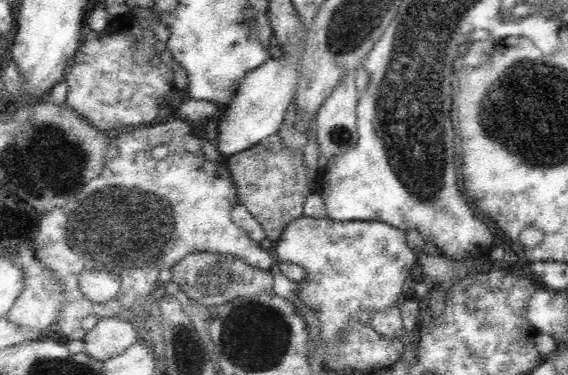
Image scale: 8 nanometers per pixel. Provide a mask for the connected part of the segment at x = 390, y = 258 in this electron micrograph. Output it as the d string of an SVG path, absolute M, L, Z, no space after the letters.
M303 214L289 222L277 240L278 260L298 264L306 271L305 277L297 283L297 299L307 308L314 310L319 326L320 338L328 342L338 336L352 316L362 310L382 310L397 304L402 286L410 275L414 264L417 266L413 249L406 243L406 231L380 221L352 220L336 221L328 218L314 218Z

